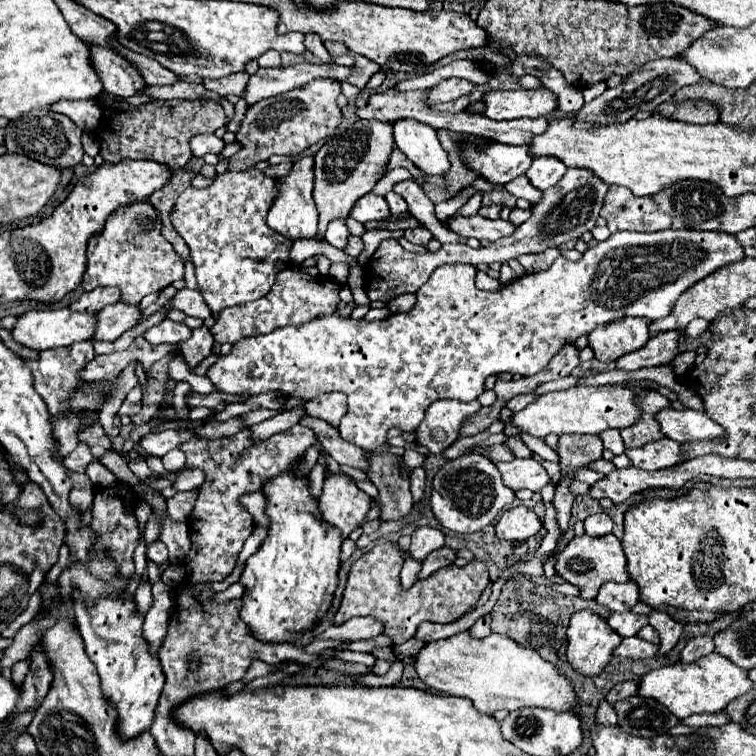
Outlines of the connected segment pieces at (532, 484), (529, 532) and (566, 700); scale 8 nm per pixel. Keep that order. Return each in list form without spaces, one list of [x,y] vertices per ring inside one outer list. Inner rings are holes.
[[[516,458],[510,462],[494,462],[494,466],[498,466],[498,470],[504,478],[504,486],[508,486],[514,492],[518,492],[522,488],[538,492],[540,488],[550,484],[550,476],[542,468],[542,464],[532,460],[532,458],[528,458],[528,460]]]
[[[514,506],[514,508],[502,512],[502,516],[498,518],[494,528],[496,528],[496,536],[500,540],[518,542],[518,540],[528,540],[528,538],[536,536],[538,530],[542,528],[542,522],[530,508]]]
[[[464,630],[450,638],[428,642],[414,658],[414,668],[422,682],[426,682],[436,692],[472,700],[476,710],[482,714],[538,706],[558,712],[572,712],[578,716],[574,710],[576,694],[572,684],[560,676],[550,662],[542,660],[536,650],[516,644],[512,638],[490,634],[478,640],[470,636],[468,630]]]

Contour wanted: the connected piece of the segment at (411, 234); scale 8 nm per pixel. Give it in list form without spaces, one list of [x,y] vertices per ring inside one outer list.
[[[412,228],[412,230],[404,230],[404,238],[412,244],[418,244],[418,246],[426,246],[428,240],[432,238],[430,230],[426,228]]]

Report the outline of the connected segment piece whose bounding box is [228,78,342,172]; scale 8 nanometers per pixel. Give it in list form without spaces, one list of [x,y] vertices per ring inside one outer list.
[[[320,78],[304,84],[302,88],[294,88],[280,96],[248,106],[244,120],[240,122],[240,130],[236,132],[236,142],[242,148],[230,158],[228,170],[248,170],[272,154],[300,156],[304,148],[334,134],[336,126],[342,122],[342,112],[336,104],[338,96],[340,84],[336,80]]]

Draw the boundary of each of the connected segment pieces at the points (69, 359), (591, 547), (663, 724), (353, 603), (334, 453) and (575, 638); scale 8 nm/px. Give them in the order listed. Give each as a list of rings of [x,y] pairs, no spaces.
[[[76,342],[70,346],[62,346],[62,348],[52,348],[52,350],[44,350],[40,352],[40,356],[36,360],[26,360],[26,364],[32,370],[34,376],[34,388],[36,392],[44,398],[44,402],[48,404],[50,416],[58,416],[62,414],[62,400],[68,400],[72,396],[72,392],[76,392],[76,386],[80,384],[78,372],[86,366],[86,362],[90,362],[94,358],[94,350],[92,350],[92,342]]]
[[[606,534],[600,538],[590,538],[590,536],[574,536],[564,550],[556,554],[556,572],[576,586],[580,590],[580,598],[592,600],[596,598],[600,586],[604,582],[628,582],[628,570],[626,570],[626,556],[622,550],[620,540],[614,534]]]
[[[630,696],[616,702],[614,708],[618,714],[620,730],[634,736],[642,736],[642,738],[660,736],[678,724],[674,714],[670,714],[666,706],[654,702],[652,698]]]
[[[378,544],[368,550],[360,560],[352,564],[348,574],[348,584],[344,590],[344,598],[340,610],[336,612],[334,624],[340,626],[354,616],[372,616],[384,622],[384,634],[394,640],[394,644],[402,644],[410,640],[416,628],[422,622],[440,622],[450,624],[464,616],[480,598],[484,588],[490,584],[488,568],[484,562],[470,562],[464,568],[446,566],[422,582],[416,582],[410,590],[402,590],[400,586],[400,550],[394,544]]]
[[[304,416],[302,418],[302,424],[308,426],[310,430],[314,430],[314,434],[320,440],[322,448],[338,464],[348,464],[348,466],[354,466],[354,468],[360,468],[360,470],[366,470],[368,468],[368,456],[366,456],[366,452],[362,448],[358,448],[358,446],[352,446],[350,442],[344,442],[340,438],[338,430],[332,428],[330,424],[326,424],[324,420],[312,418],[312,416]]]
[[[590,610],[572,614],[566,634],[566,658],[570,666],[586,678],[600,674],[612,660],[614,648],[622,642],[622,638],[610,630],[606,620]]]

